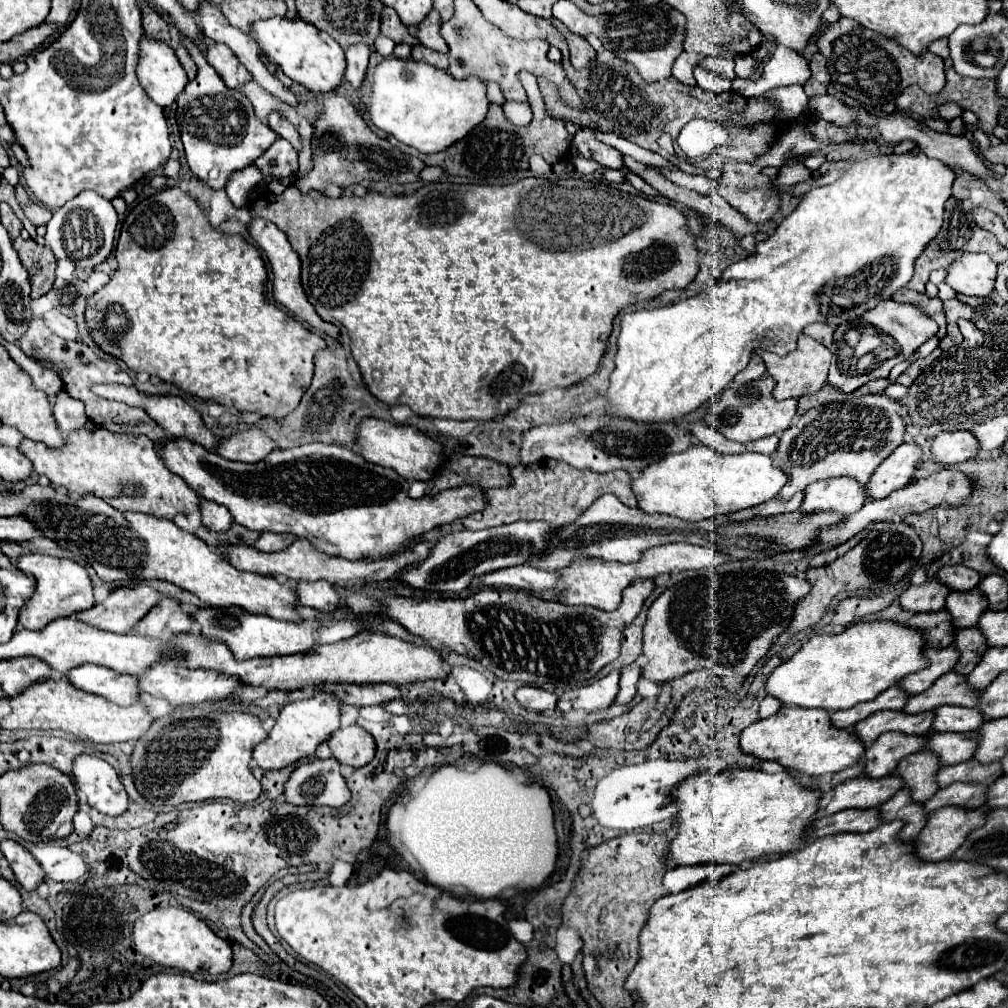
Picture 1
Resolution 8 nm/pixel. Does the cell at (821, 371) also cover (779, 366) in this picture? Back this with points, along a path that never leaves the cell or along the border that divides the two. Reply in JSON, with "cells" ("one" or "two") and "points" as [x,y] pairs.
{"cells":"one","points":[[800,370]]}

